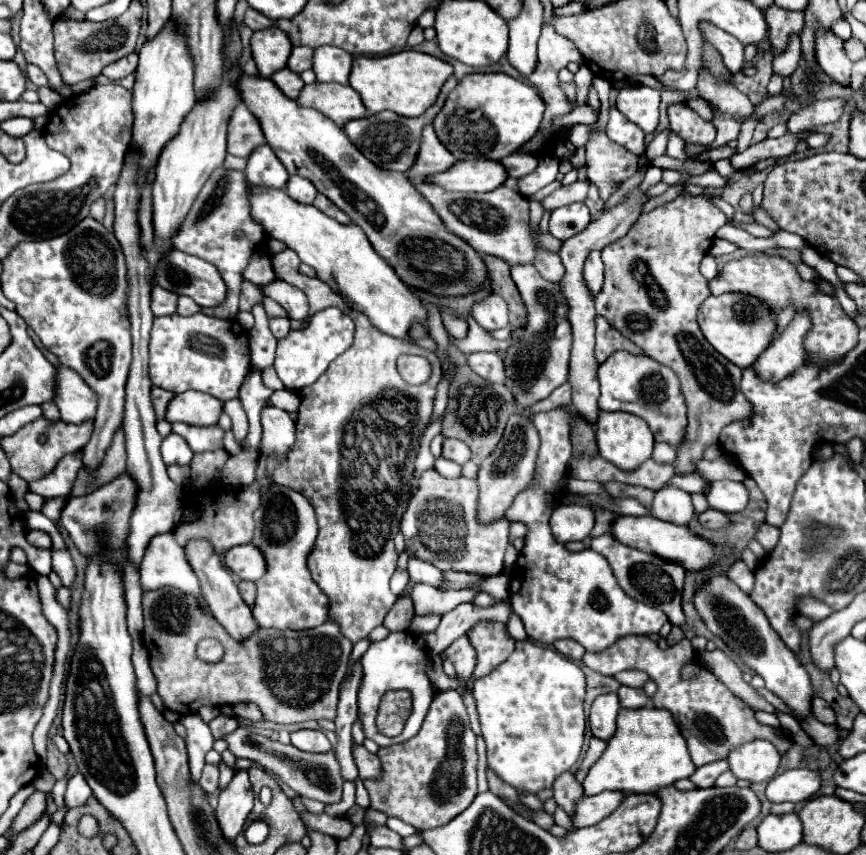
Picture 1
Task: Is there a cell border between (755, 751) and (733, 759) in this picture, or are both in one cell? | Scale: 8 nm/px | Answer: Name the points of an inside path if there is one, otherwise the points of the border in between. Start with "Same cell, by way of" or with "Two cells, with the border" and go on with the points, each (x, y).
Same cell, by way of (747, 757)

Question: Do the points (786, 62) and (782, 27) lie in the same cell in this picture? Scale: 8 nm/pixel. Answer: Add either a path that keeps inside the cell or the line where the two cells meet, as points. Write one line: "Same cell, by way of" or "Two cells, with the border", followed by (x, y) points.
Two cells, with the border (775, 57), (779, 56), (780, 54), (782, 54), (782, 52), (786, 51), (786, 48), (789, 44), (790, 36), (798, 35), (800, 37)

